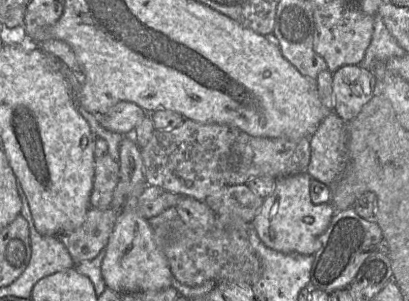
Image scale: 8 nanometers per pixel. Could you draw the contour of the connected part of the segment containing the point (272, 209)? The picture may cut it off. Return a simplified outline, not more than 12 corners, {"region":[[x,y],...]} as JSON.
{"region":[[307,172],[277,179],[251,222],[282,253],[313,255],[336,213]]}

